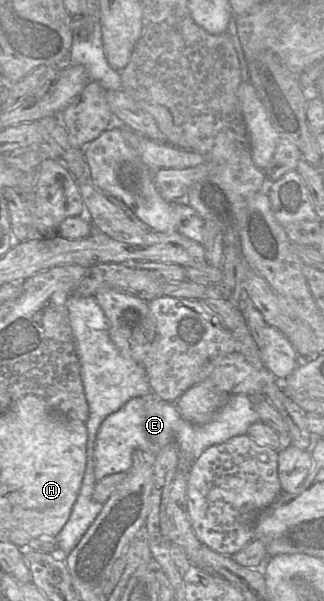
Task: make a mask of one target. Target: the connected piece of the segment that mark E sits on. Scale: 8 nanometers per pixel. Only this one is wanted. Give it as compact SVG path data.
M154 393L131 398L116 412L108 415L99 428L94 449L96 481L131 469L135 451L156 455L158 450L171 441L178 445L181 468L189 467L207 448L224 443L232 437L247 434L248 428L260 420L254 400L255 397L242 393L229 394L207 423L197 425L181 417L176 403L165 401Z

